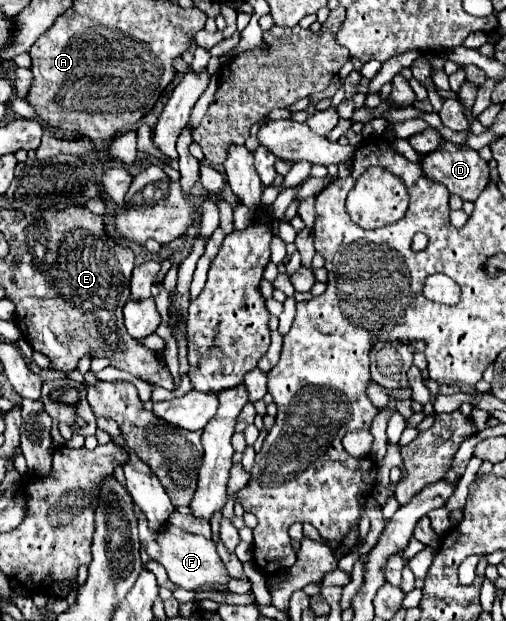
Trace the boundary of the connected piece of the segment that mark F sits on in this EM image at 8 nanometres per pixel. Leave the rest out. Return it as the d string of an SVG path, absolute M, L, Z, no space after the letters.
M140 512L138 518L138 532L140 532L140 546L148 552L148 556L156 562L160 562L166 572L168 578L178 584L184 590L198 590L202 586L216 586L218 592L226 592L228 586L226 582L230 580L224 564L220 562L218 554L216 554L216 544L212 540L206 540L204 536L196 536L196 534L188 534L172 524L164 524L158 532L152 532L148 528L148 520L144 520L144 514Z

